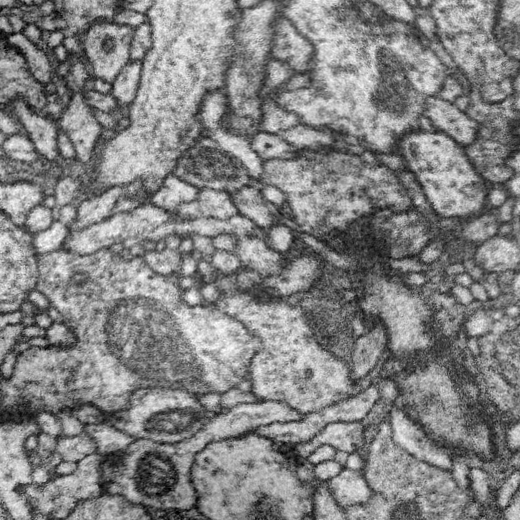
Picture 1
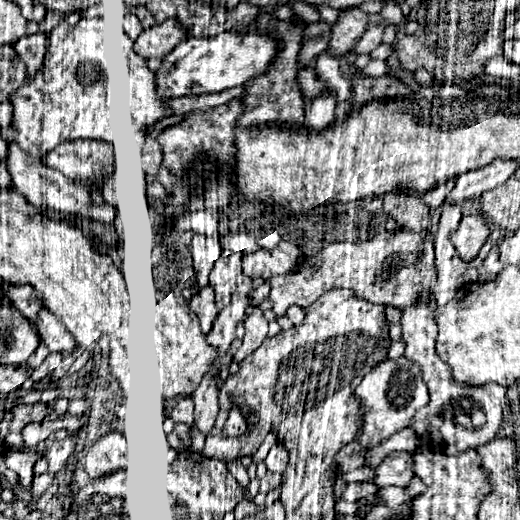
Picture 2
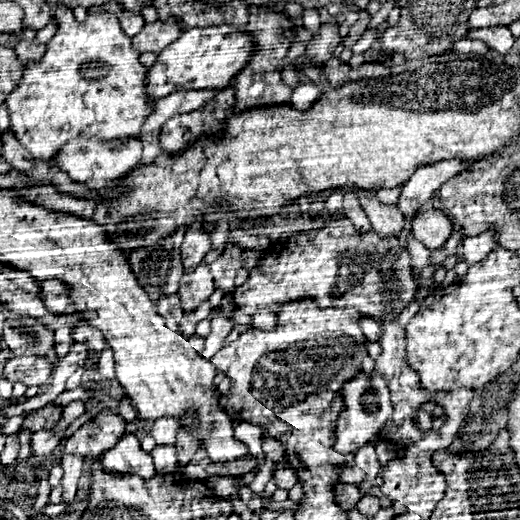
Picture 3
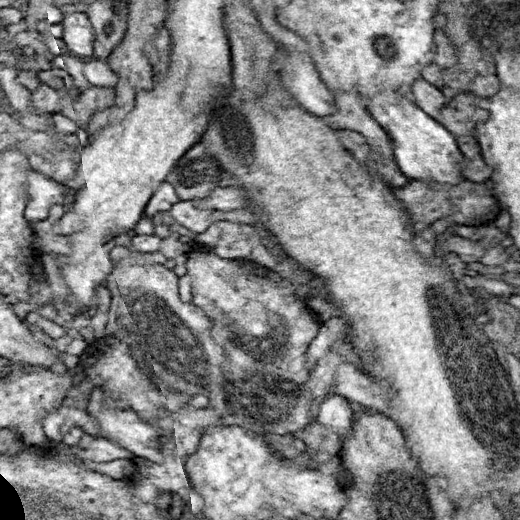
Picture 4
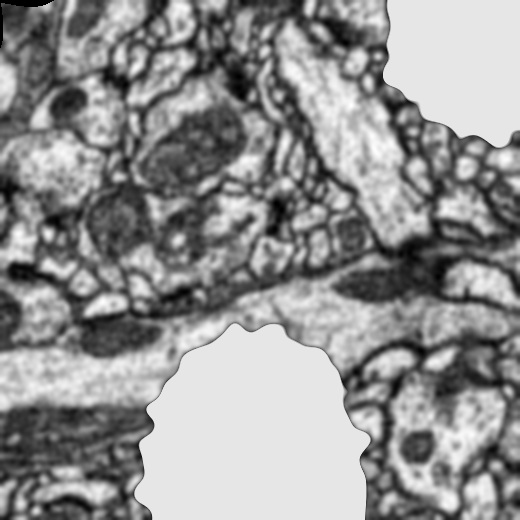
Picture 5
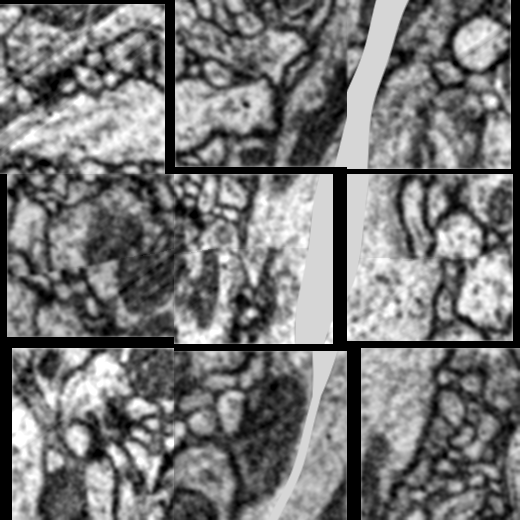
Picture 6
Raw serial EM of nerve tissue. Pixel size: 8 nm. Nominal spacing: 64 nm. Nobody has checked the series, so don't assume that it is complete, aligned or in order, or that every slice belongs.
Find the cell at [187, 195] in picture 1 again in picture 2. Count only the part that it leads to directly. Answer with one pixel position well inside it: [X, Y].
[204, 306]

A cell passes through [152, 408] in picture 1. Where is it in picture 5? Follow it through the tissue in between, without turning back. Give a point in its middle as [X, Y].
[166, 67]

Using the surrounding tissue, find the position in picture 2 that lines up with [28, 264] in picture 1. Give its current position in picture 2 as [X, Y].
[209, 466]

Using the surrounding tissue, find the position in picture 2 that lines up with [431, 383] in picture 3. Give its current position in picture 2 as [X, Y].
[465, 376]

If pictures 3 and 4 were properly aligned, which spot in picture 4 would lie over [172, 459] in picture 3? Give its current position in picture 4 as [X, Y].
[53, 236]

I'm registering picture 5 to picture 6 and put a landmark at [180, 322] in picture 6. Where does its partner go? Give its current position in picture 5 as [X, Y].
[168, 237]

